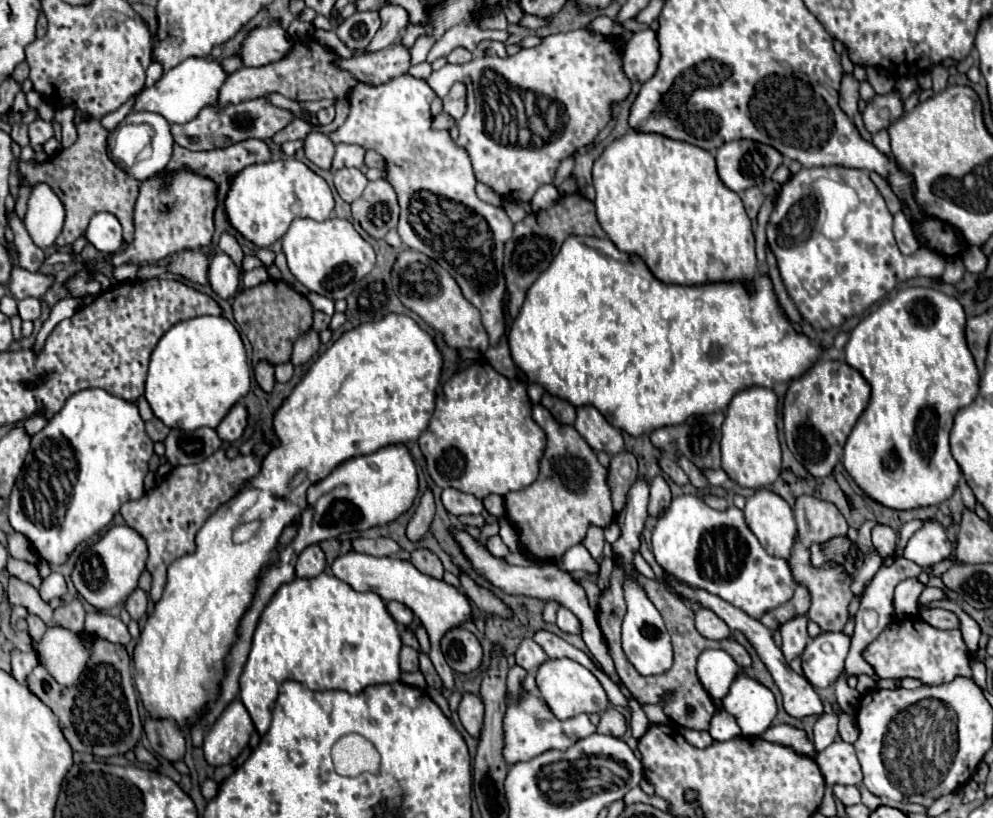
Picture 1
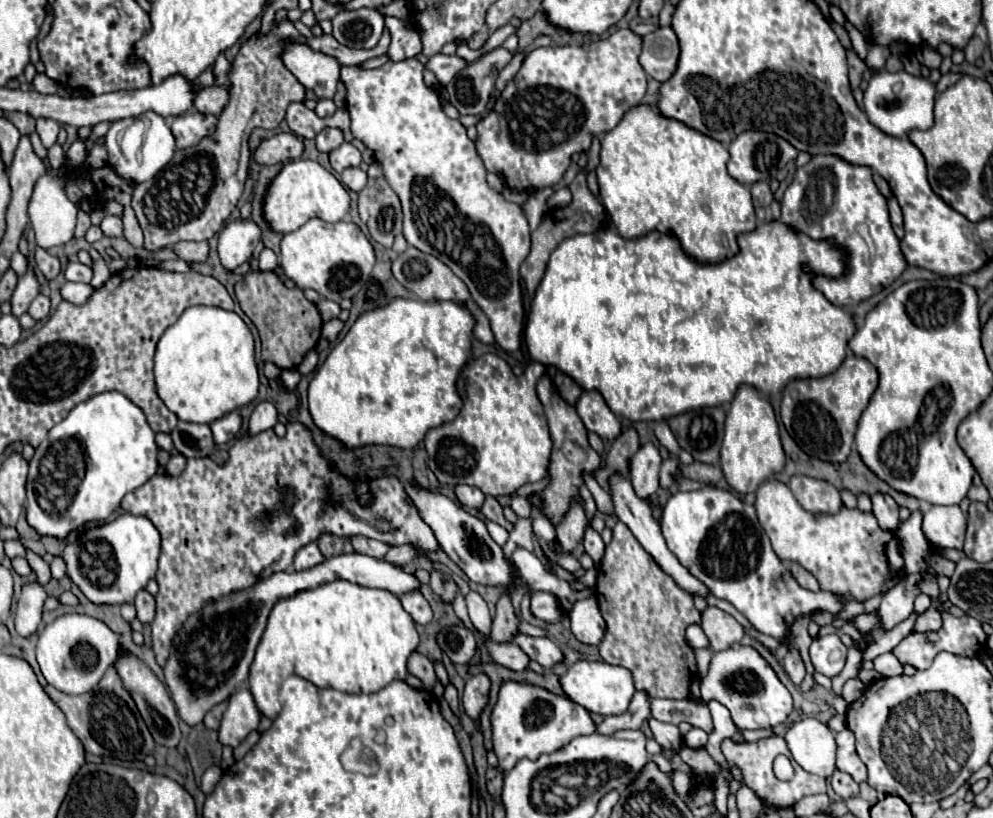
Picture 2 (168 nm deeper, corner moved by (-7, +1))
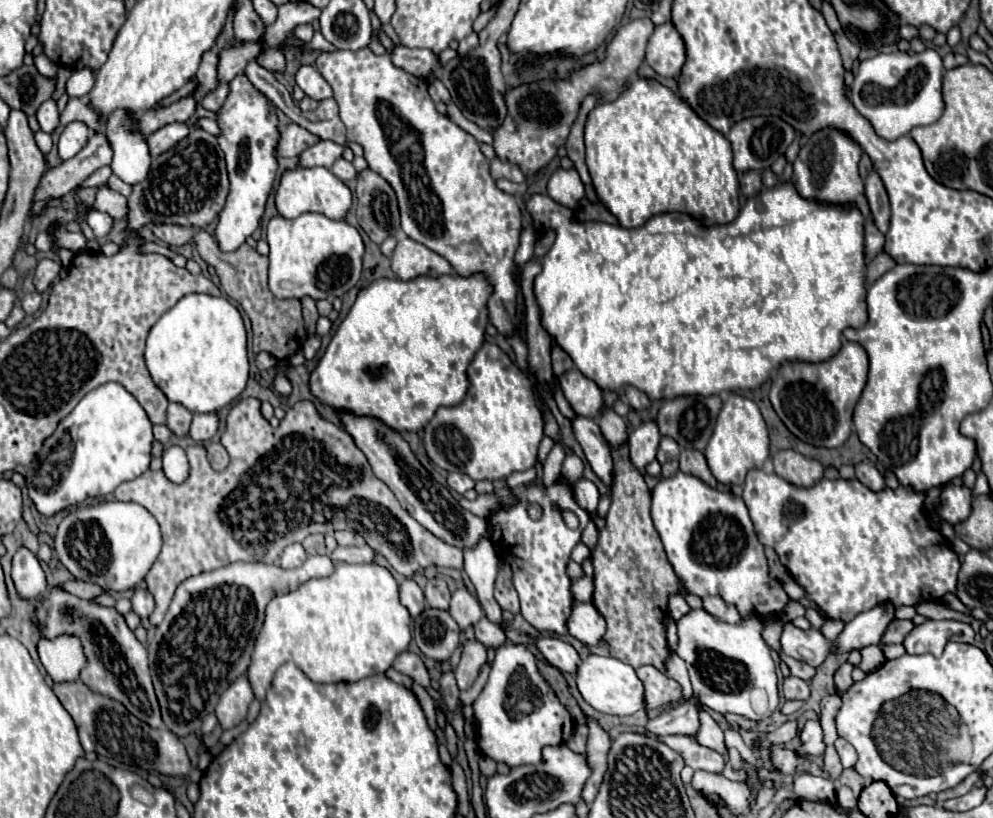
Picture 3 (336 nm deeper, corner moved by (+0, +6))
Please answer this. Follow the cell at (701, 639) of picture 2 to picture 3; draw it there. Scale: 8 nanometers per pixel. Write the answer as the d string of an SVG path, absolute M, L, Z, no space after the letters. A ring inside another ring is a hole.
M676 592L674 596L670 596L670 600L668 600L668 614L674 620L680 620L680 616L684 616L688 612L690 612L690 606L686 604L686 598L680 592Z

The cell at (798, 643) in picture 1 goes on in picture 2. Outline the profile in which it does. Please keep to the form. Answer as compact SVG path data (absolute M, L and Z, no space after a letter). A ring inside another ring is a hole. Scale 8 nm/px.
M791 647L789 649L789 653L783 659L783 667L785 667L787 675L791 677L791 681L795 685L799 685L803 681L803 677L805 677L805 665L803 665L803 659L801 659L797 647Z

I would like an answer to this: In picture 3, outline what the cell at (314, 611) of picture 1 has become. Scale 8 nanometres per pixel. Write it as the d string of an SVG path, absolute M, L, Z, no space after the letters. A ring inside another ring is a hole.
M338 562L334 572L326 578L312 578L304 582L298 590L284 596L274 596L266 606L266 618L262 632L258 634L252 664L248 668L248 680L254 688L258 700L266 698L266 692L272 684L274 672L284 662L294 662L300 670L314 682L356 682L366 676L386 672L394 658L404 652L410 644L410 612L400 602L398 582L394 576L378 564L346 564Z

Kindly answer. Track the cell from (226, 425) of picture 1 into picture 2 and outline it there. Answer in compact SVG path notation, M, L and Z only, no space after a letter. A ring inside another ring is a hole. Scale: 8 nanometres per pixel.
M233 411L233 413L213 421L211 423L211 431L213 431L215 443L223 445L223 443L229 443L231 439L235 439L237 433L241 431L241 423L243 423L243 419L241 419L239 411Z

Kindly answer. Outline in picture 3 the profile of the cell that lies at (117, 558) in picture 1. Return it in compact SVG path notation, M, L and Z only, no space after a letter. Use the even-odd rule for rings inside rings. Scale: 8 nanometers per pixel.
M98 502L70 510L54 536L58 560L76 580L94 582L108 592L136 588L156 562L162 548L160 526L156 518L136 502Z

